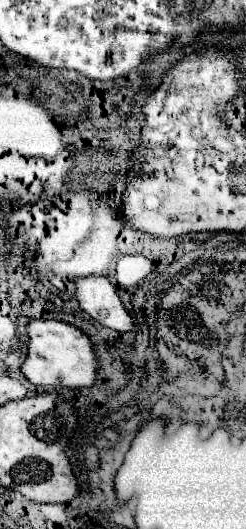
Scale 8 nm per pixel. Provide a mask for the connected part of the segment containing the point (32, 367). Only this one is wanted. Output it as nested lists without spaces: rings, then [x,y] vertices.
[[[31,320],[25,332],[29,342],[21,372],[33,386],[41,386],[45,390],[93,386],[97,378],[97,356],[91,340],[81,330],[59,320]]]

